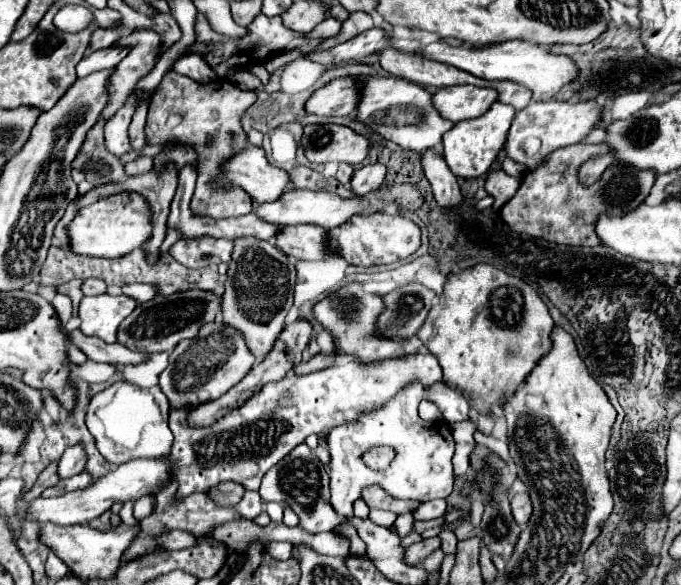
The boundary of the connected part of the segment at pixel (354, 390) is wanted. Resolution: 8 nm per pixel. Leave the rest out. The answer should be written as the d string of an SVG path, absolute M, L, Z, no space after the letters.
M417 352L407 358L385 360L373 366L341 356L335 358L325 370L317 370L307 376L287 376L279 382L263 386L241 408L229 412L225 418L207 428L187 426L185 420L191 408L171 410L169 428L175 442L169 458L177 464L177 498L193 492L205 492L223 480L241 482L247 490L259 490L265 472L287 456L297 444L305 442L309 434L325 436L329 428L355 420L361 410L381 406L415 380L423 386L443 380L441 366L433 354Z

